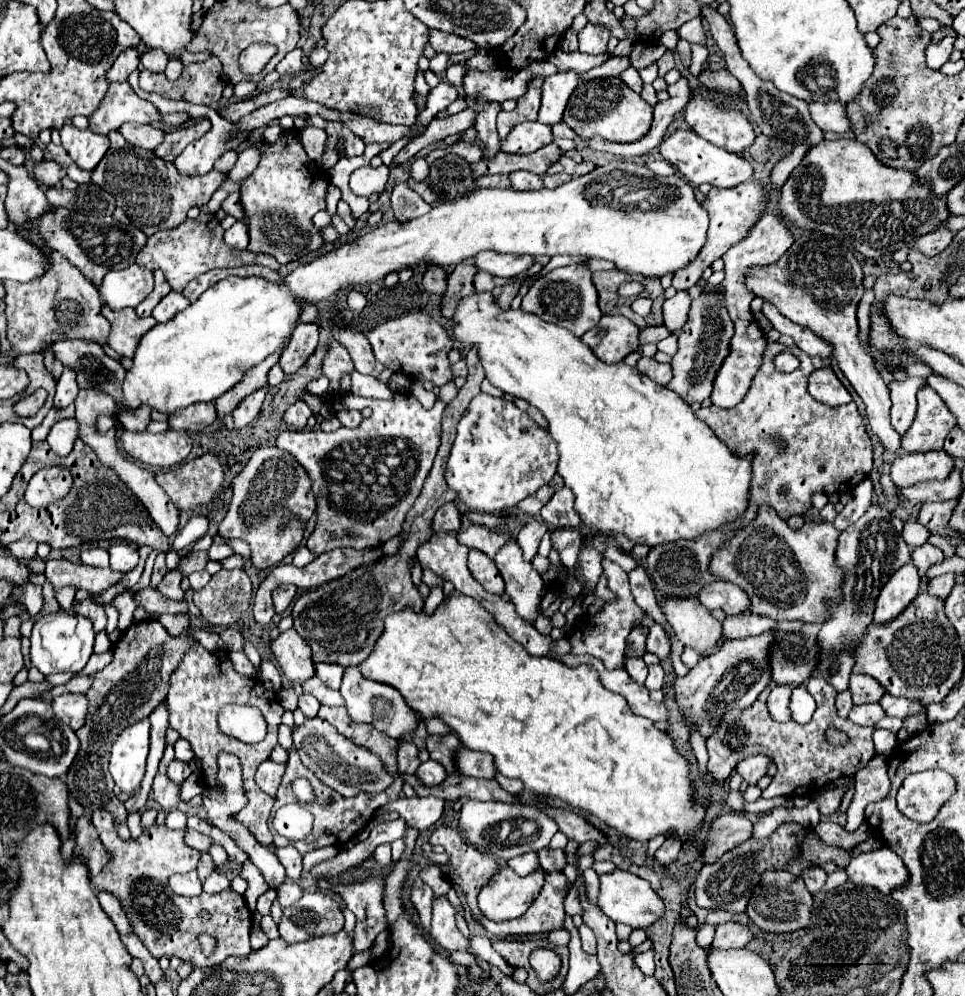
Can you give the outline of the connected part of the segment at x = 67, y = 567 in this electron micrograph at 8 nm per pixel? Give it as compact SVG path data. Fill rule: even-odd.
M46 559L44 575L48 581L52 581L56 591L72 583L78 589L86 589L92 595L102 595L106 589L110 589L124 577L124 573L114 573L112 569L70 563L68 559Z

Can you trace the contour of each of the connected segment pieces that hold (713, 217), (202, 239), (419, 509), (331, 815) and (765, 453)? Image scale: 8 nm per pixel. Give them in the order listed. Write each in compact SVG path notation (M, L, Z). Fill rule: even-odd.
M752 177L746 183L740 183L738 187L732 187L732 189L712 187L710 193L706 195L706 199L702 201L702 207L710 215L710 227L708 227L706 243L704 243L698 259L694 259L694 263L688 263L682 271L674 273L672 287L676 291L682 291L682 289L690 289L692 285L696 285L702 271L708 265L712 265L716 259L720 259L734 243L742 241L746 237L746 233L750 233L750 227L754 227L754 223L758 223L758 219L764 215L766 205L768 205L768 191L762 183L754 181Z
M200 213L198 219L186 219L182 225L176 229L166 229L158 231L156 235L148 237L146 247L138 253L136 263L146 267L146 269L160 269L166 275L166 281L174 291L182 291L192 279L198 275L216 269L216 267L240 267L240 265L262 265L272 271L280 269L280 263L274 261L270 255L262 253L250 253L250 251L236 251L232 247L226 247L224 239L224 229L216 221L214 215Z
M468 351L466 355L468 363L468 377L466 383L458 389L458 395L448 403L444 417L442 417L442 445L438 449L438 455L434 459L434 465L424 481L422 493L418 495L414 507L406 513L406 523L402 525L402 547L398 547L398 553L394 555L384 555L380 561L374 565L364 565L358 567L340 579L334 579L330 583L324 583L322 587L310 589L304 595L300 595L292 607L292 617L294 617L294 629L298 635L312 647L312 661L314 663L340 663L342 667L350 665L360 665L372 651L376 639L382 633L384 627L384 617L402 611L406 607L420 611L424 605L424 597L418 593L410 579L410 559L416 557L418 543L426 541L432 533L430 523L438 507L444 503L450 503L456 499L454 491L444 481L444 469L446 461L450 457L450 449L454 445L454 435L456 435L456 425L470 405L470 401L480 393L480 383L486 377L484 369L478 363L478 357L474 351Z
M292 747L292 749L290 749L290 759L288 759L288 765L286 765L286 773L284 773L284 777L282 777L282 785L280 785L280 789L278 789L278 797L276 797L276 803L273 805L268 820L268 826L274 836L273 844L276 845L276 847L284 847L284 845L290 843L288 839L284 839L284 837L280 837L280 835L276 833L276 830L272 826L272 821L276 809L280 809L280 807L286 805L286 803L298 801L292 791L286 791L286 789L292 787L292 781L298 779L298 777L306 777L306 779L310 781L312 789L314 789L314 801L312 801L312 803L302 803L302 807L314 815L314 827L312 827L310 835L308 835L304 841L296 841L296 843L294 843L294 847L296 847L302 855L306 855L306 853L312 851L312 849L320 849L320 847L328 847L328 845L334 845L334 847L336 847L336 845L344 845L344 843L350 841L358 831L362 831L362 829L366 827L366 823L374 817L374 813L376 813L382 805L386 805L386 803L394 801L394 799L398 799L398 795L400 795L400 791L402 791L402 781L396 779L394 785L388 787L384 793L374 793L374 795L372 795L372 793L360 793L360 795L356 795L356 797L352 797L352 799L346 799L346 797L342 797L340 793L334 793L334 789L322 785L322 783L298 761L298 751L296 751L296 747Z
M780 343L766 345L762 365L740 405L732 409L712 405L696 411L698 419L706 421L714 435L718 435L732 453L740 457L752 455L750 503L744 515L754 515L760 503L770 503L780 519L788 519L790 515L804 513L812 507L810 499L814 491L826 495L848 493L872 471L872 441L856 403L852 401L843 406L828 407L818 403L806 389L810 373L818 367L830 365L830 359L812 357L798 351L798 347L790 347L786 351L800 359L800 367L792 373L780 373L774 365L774 357L782 351L784 345ZM770 433L784 439L786 447L782 451L768 441Z

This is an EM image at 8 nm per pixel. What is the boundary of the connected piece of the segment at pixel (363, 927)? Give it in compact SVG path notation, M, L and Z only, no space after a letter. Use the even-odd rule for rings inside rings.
M370 875L366 879L358 879L346 885L338 885L324 879L319 879L317 887L320 890L338 893L346 907L356 915L354 929L354 951L366 951L372 947L378 933L388 927L382 895L384 895L384 877Z

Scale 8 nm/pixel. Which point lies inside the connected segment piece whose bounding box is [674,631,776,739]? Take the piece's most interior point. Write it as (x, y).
(731, 679)

